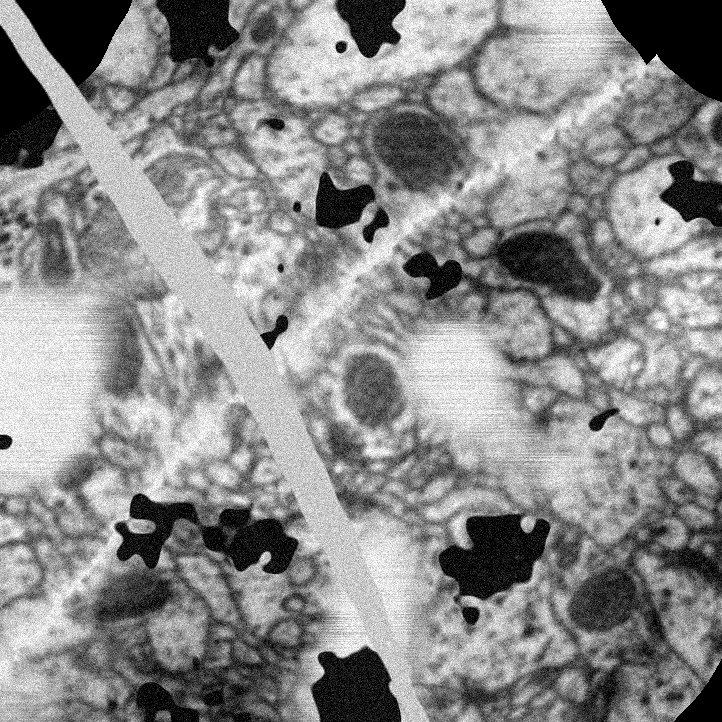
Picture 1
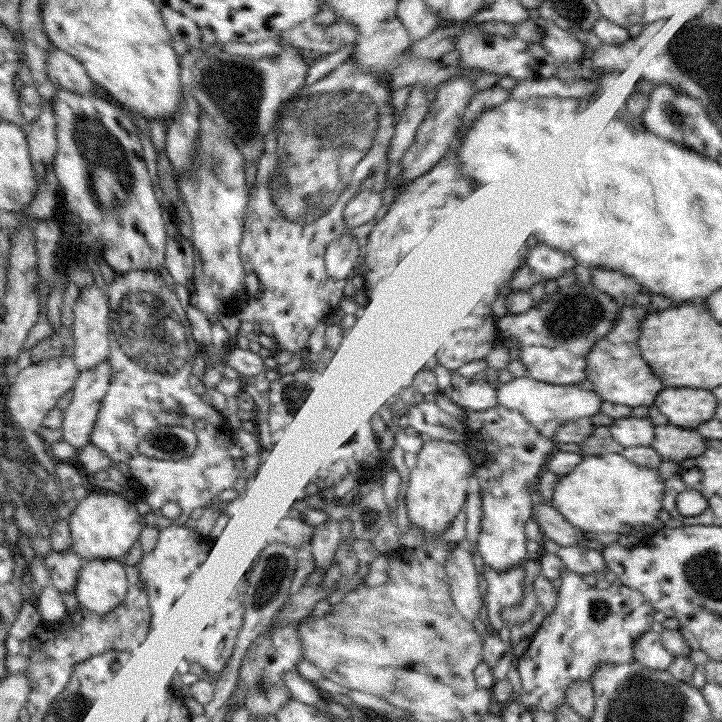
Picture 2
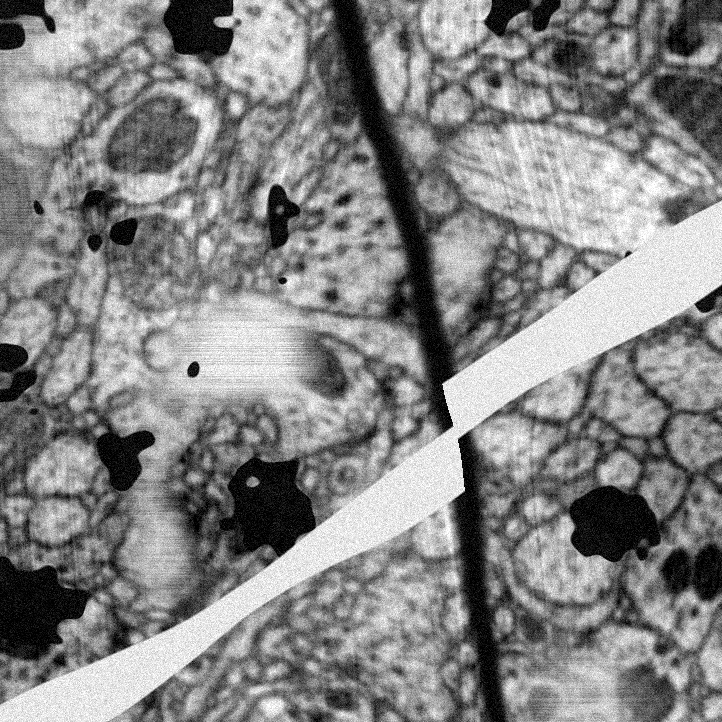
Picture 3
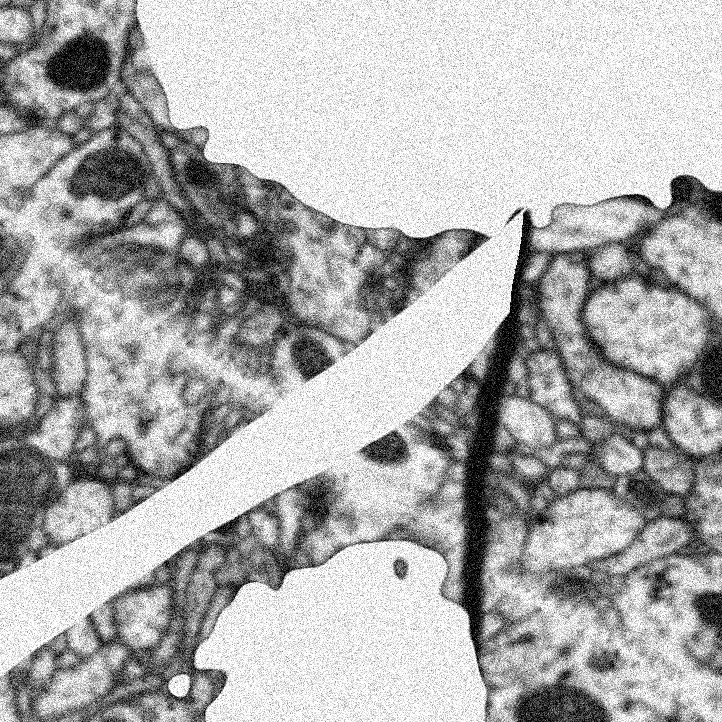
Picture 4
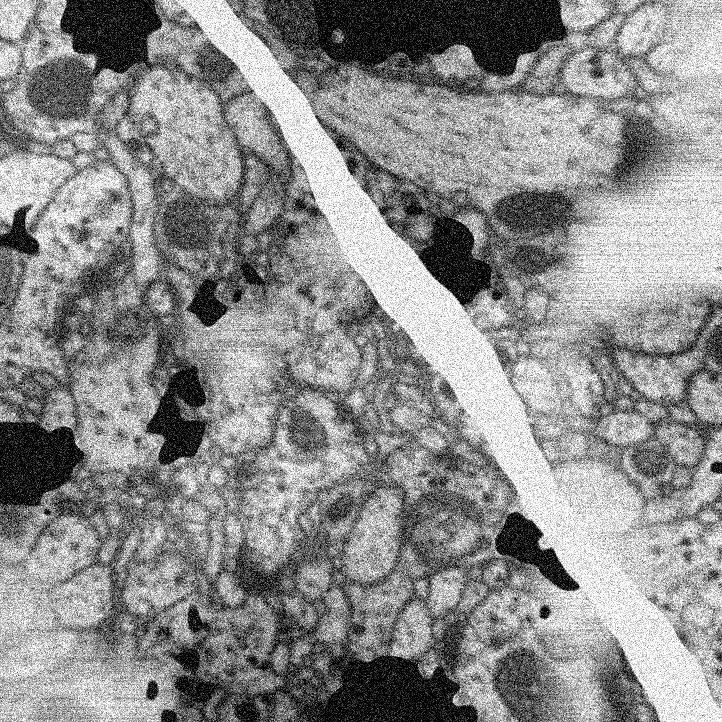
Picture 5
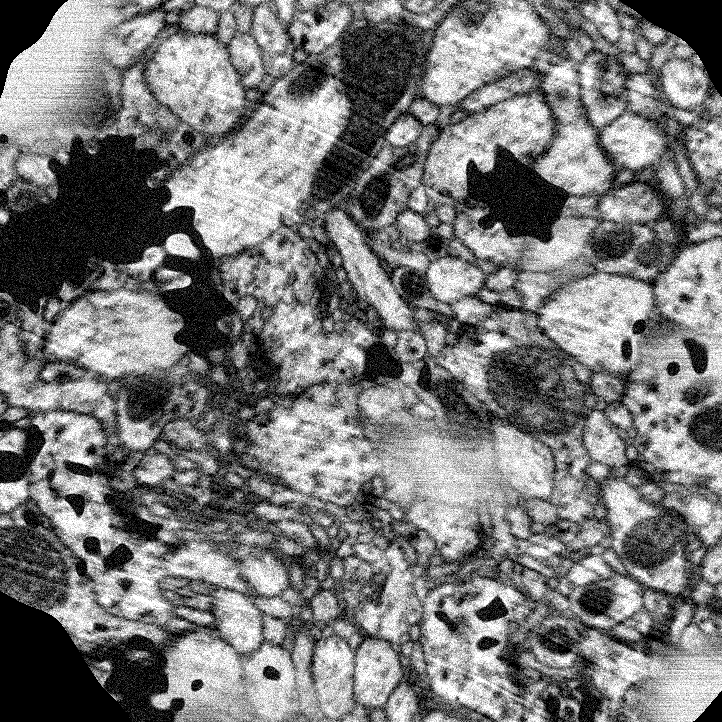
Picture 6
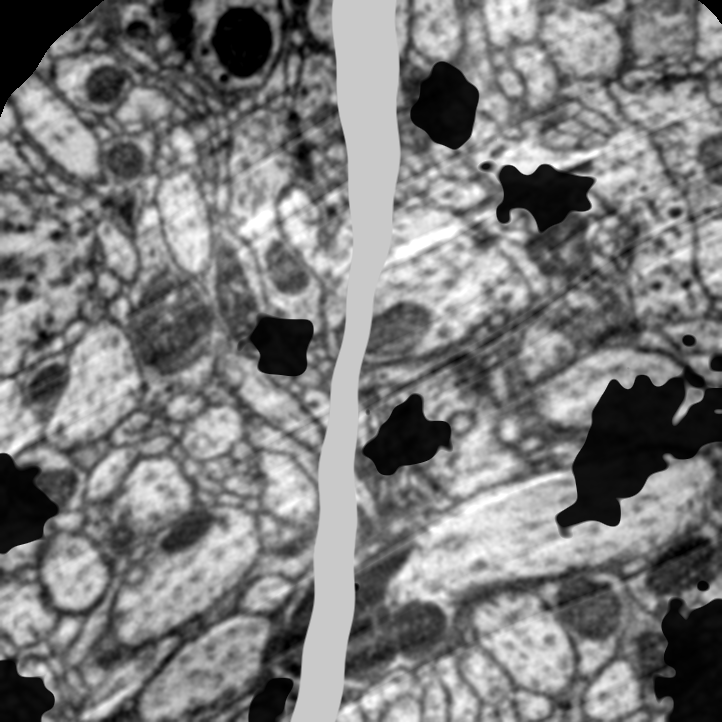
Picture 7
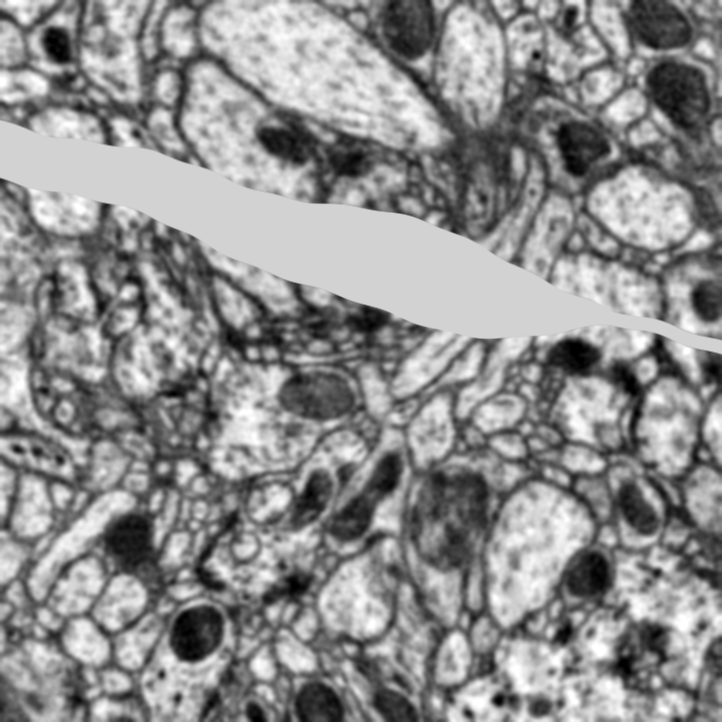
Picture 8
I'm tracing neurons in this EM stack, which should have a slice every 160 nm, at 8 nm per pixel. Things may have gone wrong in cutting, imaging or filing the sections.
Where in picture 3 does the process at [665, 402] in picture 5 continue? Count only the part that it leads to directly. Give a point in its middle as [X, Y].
[618, 397]

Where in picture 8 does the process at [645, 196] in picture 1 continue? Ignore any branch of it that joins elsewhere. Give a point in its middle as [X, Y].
[526, 565]

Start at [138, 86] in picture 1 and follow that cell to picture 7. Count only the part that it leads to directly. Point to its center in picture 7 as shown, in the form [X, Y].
[514, 629]

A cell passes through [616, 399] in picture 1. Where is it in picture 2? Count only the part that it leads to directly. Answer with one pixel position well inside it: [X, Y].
[501, 656]

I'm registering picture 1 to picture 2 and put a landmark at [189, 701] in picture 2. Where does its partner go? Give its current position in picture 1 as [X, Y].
[540, 700]

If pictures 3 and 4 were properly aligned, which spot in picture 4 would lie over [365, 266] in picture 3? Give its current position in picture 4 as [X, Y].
[337, 271]

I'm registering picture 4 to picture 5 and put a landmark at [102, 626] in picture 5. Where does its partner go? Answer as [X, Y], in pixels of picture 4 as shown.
[170, 652]

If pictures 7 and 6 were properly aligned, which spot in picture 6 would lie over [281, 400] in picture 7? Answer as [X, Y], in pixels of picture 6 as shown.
[401, 320]

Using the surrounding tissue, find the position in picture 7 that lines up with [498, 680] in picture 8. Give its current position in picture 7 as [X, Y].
[71, 262]

